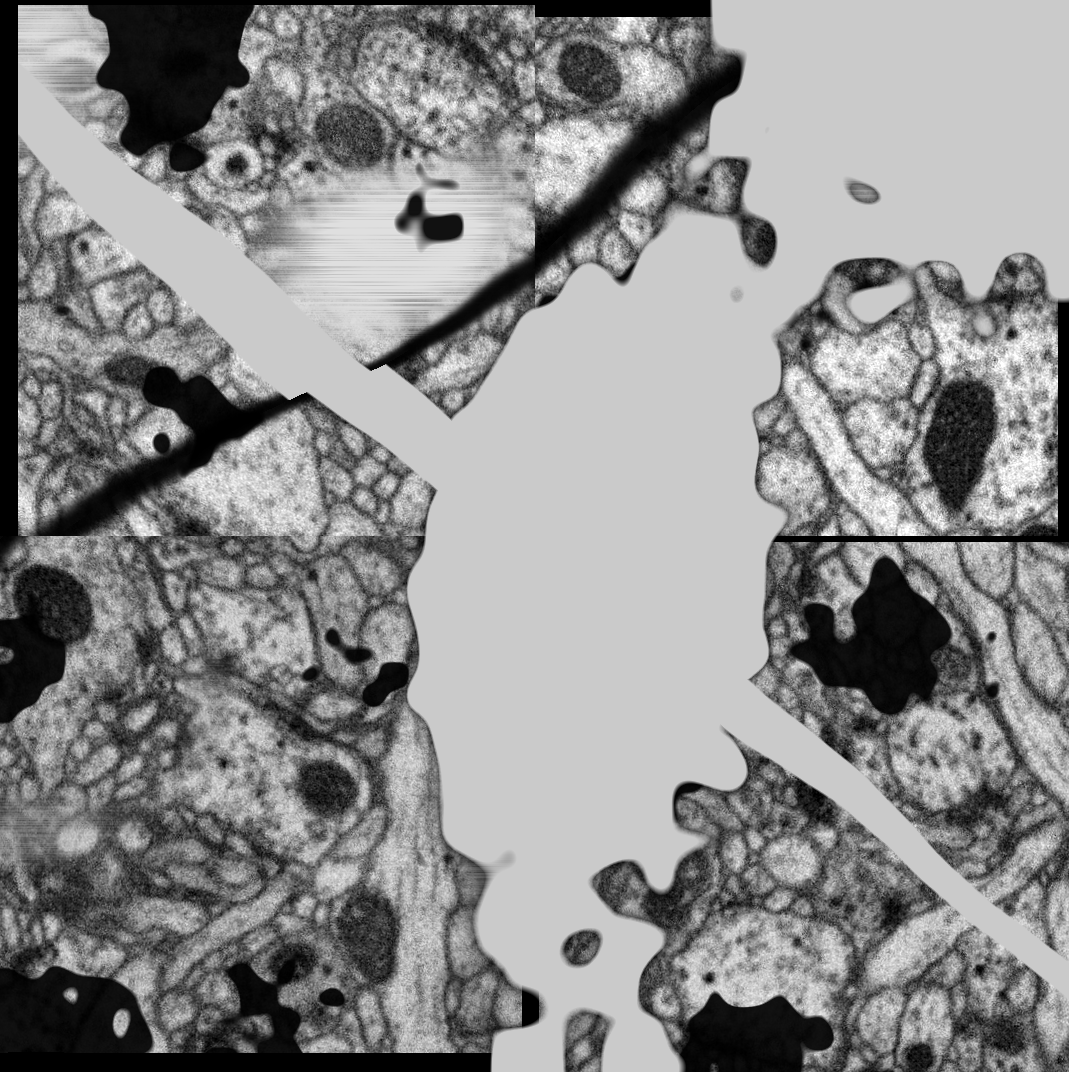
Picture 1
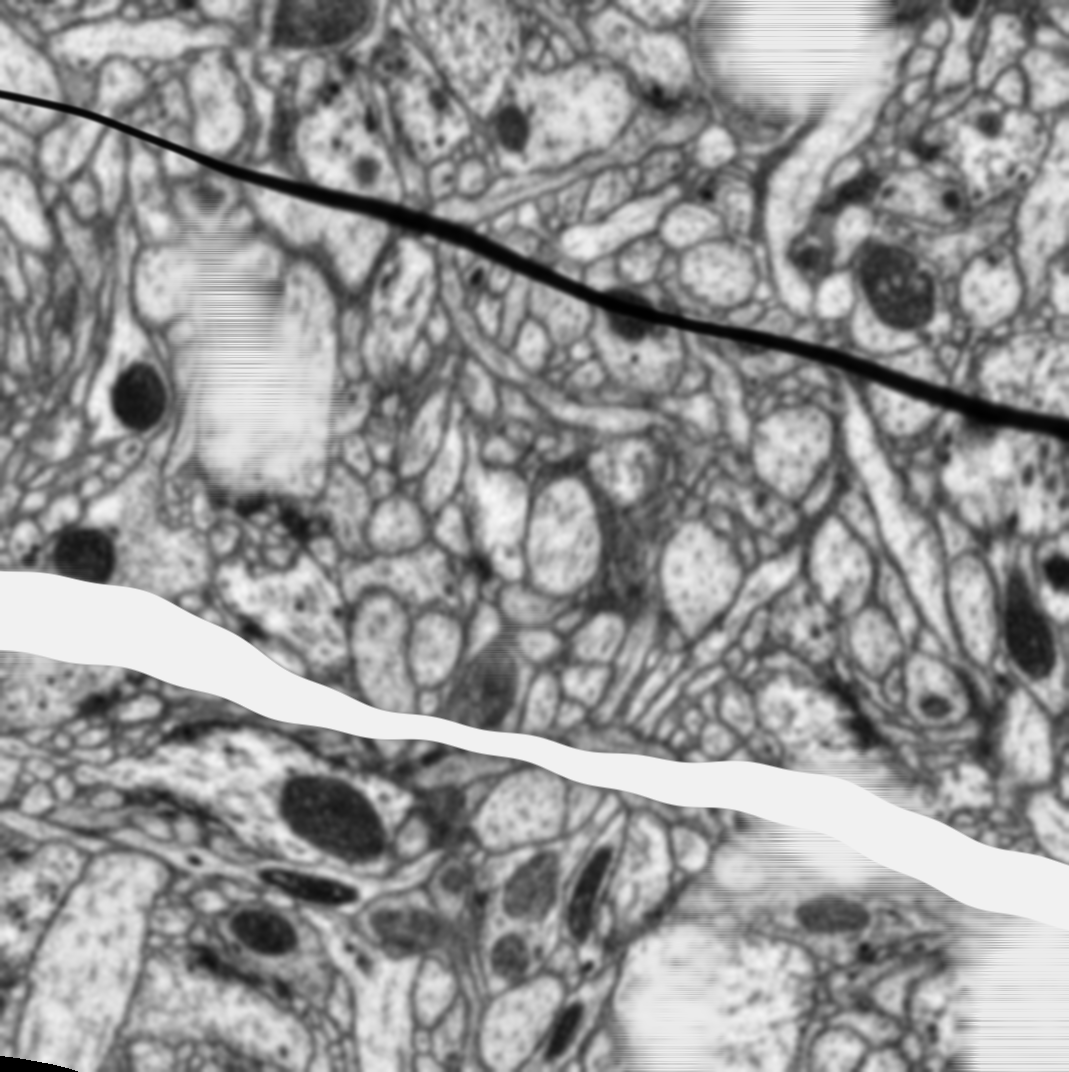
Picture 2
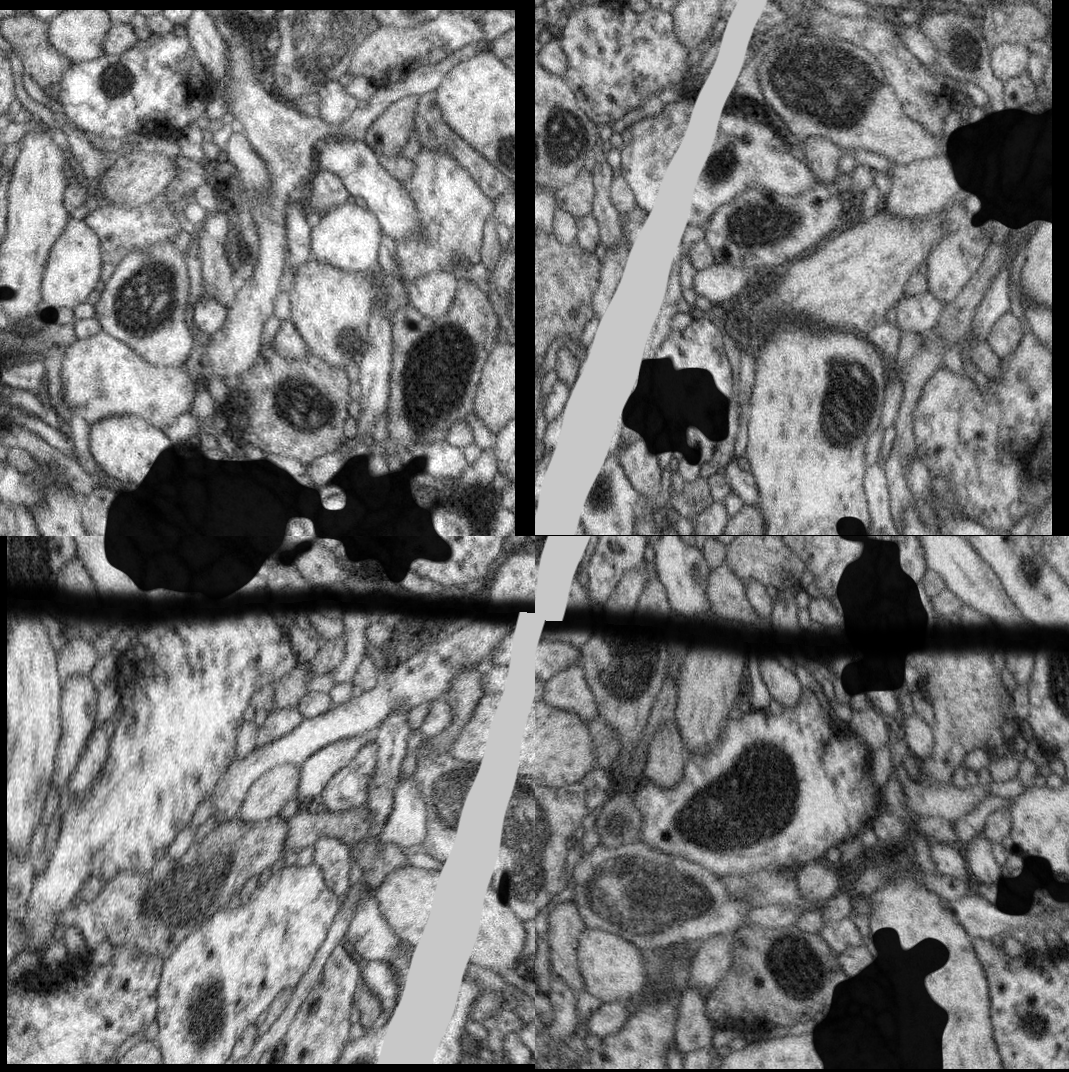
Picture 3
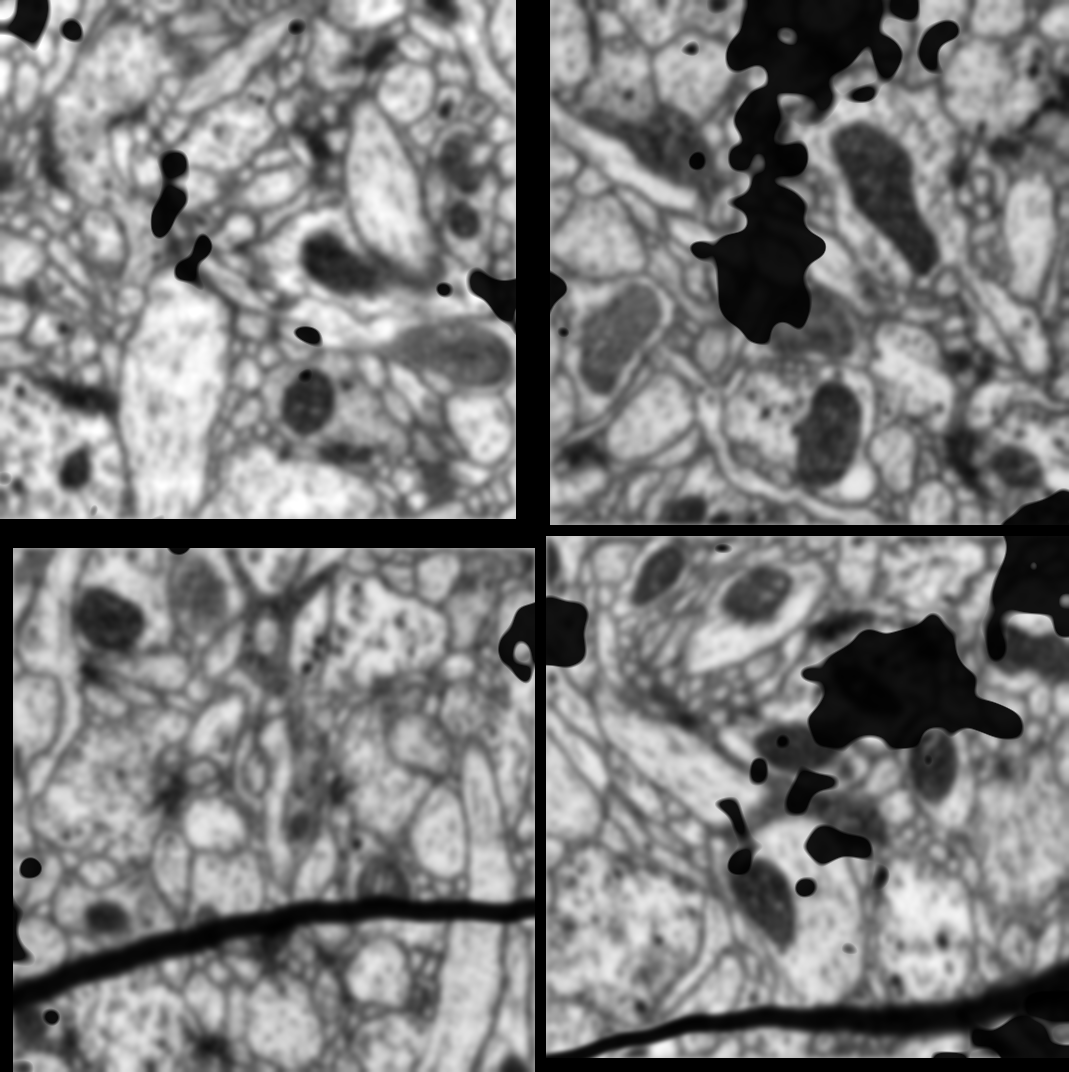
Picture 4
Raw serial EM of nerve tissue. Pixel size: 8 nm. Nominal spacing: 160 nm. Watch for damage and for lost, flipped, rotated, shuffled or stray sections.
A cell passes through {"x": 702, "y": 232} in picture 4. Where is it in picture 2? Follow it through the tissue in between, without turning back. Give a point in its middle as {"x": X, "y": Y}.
{"x": 691, "y": 850}

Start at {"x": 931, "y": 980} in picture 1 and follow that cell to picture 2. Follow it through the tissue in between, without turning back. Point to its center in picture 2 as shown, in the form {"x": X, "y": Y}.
{"x": 880, "y": 1031}

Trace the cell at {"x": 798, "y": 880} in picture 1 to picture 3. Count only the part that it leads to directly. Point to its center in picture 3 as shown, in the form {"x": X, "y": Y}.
{"x": 267, "y": 797}

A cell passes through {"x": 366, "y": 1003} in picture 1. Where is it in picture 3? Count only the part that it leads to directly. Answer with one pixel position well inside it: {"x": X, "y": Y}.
{"x": 712, "y": 962}

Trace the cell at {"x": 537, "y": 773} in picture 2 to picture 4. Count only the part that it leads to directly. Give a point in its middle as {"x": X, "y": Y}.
{"x": 604, "y": 239}

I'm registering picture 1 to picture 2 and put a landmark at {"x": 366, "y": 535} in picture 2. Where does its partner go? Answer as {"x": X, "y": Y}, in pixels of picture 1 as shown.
{"x": 325, "y": 537}

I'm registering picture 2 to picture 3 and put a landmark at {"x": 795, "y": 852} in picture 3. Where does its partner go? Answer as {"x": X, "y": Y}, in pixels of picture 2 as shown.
{"x": 274, "y": 846}

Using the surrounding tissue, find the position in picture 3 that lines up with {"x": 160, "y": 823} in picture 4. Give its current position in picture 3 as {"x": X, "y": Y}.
{"x": 383, "y": 238}

